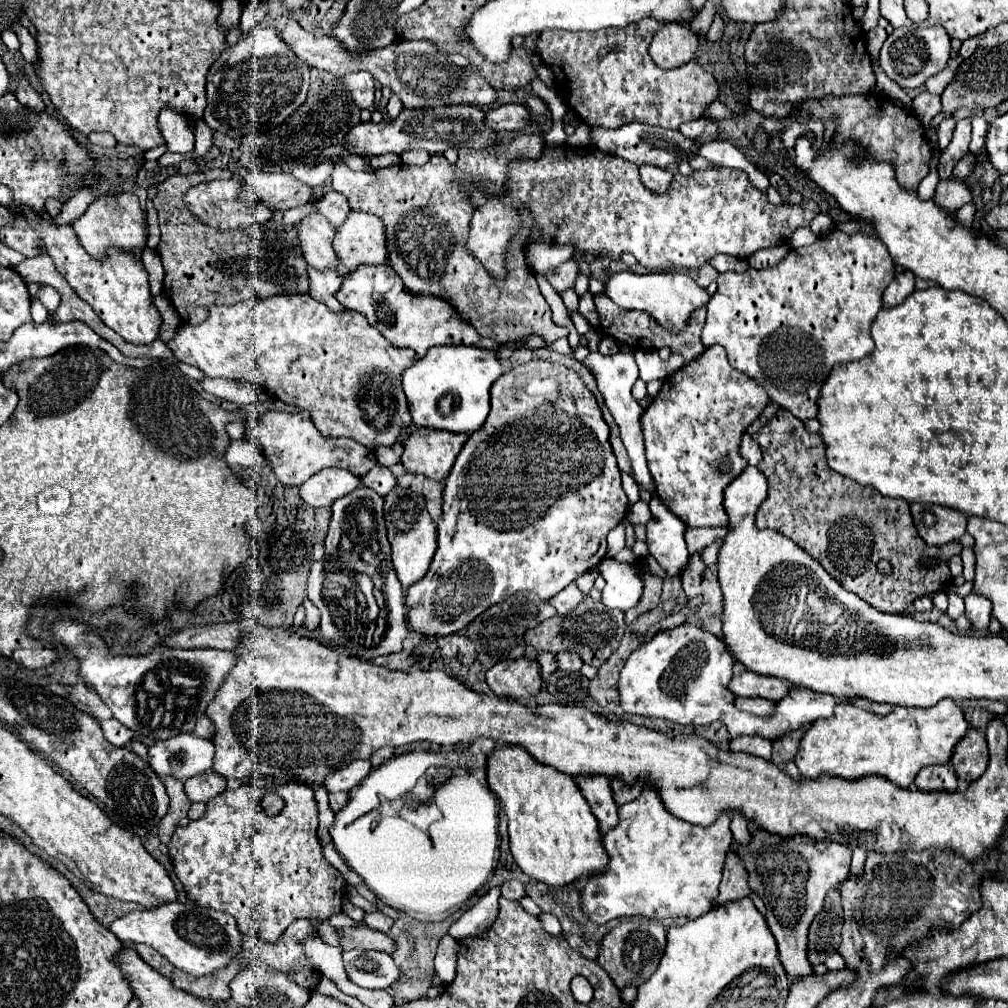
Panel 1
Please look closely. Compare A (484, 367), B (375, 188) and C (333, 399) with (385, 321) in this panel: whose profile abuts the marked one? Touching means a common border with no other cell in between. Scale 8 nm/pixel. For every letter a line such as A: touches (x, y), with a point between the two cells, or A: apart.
A: touches (458, 344)
B: touches (445, 301)
C: touches (381, 333)

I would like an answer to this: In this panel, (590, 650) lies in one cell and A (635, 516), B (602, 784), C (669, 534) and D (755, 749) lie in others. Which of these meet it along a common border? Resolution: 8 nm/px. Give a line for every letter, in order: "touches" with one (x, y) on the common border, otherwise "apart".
A: apart
B: apart
C: apart
D: apart

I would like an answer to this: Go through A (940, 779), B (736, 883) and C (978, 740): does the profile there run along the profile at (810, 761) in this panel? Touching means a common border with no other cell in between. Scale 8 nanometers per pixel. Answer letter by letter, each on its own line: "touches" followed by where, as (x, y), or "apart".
A: touches (924, 767)
B: apart
C: touches (957, 742)

